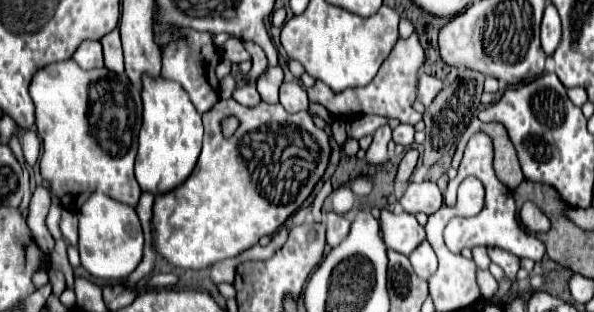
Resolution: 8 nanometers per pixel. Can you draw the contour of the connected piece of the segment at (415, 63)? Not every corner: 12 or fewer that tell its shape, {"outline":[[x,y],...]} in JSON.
{"outline":[[419,37],[399,39],[379,83],[333,93],[321,81],[311,101],[333,117],[381,115],[421,121],[411,103],[425,61]]}

